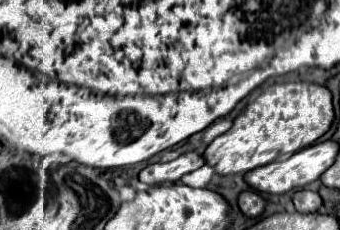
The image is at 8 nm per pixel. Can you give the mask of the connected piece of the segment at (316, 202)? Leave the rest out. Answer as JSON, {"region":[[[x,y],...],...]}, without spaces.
{"region":[[[301,189],[301,191],[295,191],[293,195],[293,205],[297,211],[301,213],[313,213],[321,207],[321,197],[319,193],[315,191],[307,191],[307,189]]]}

